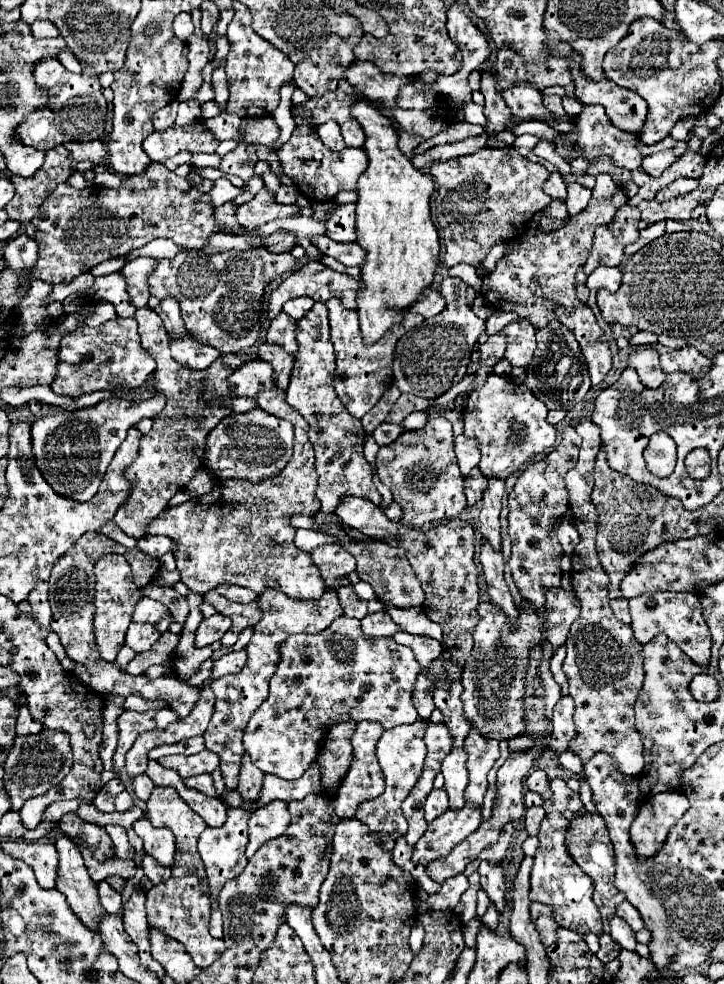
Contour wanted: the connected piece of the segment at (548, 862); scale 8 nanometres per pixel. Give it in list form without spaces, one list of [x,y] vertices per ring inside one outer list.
[[[561,814],[557,816],[545,816],[539,828],[539,848],[533,856],[533,868],[531,868],[531,902],[541,902],[553,906],[553,920],[567,930],[573,930],[577,934],[603,934],[603,922],[601,914],[593,902],[593,880],[585,876],[585,872],[569,858],[565,850],[565,832],[567,832],[569,820]]]

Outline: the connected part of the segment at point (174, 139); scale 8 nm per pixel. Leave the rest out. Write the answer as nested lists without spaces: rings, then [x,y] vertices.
[[[195,122],[185,126],[171,126],[163,132],[153,132],[143,142],[143,150],[153,162],[163,162],[181,150],[215,154],[217,144],[217,138],[205,128],[205,124]]]

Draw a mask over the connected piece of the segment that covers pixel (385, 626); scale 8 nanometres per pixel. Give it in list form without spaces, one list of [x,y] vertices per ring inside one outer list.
[[[386,610],[367,614],[361,620],[361,626],[363,626],[363,632],[373,638],[381,636],[389,637],[398,632],[398,626],[392,621]]]

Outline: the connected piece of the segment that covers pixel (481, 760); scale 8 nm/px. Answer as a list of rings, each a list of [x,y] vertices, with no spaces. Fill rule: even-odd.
[[[471,728],[471,734],[465,740],[465,750],[469,752],[466,766],[471,774],[471,782],[465,789],[464,797],[466,802],[481,804],[487,790],[487,774],[499,758],[499,742],[485,740],[477,730]]]

